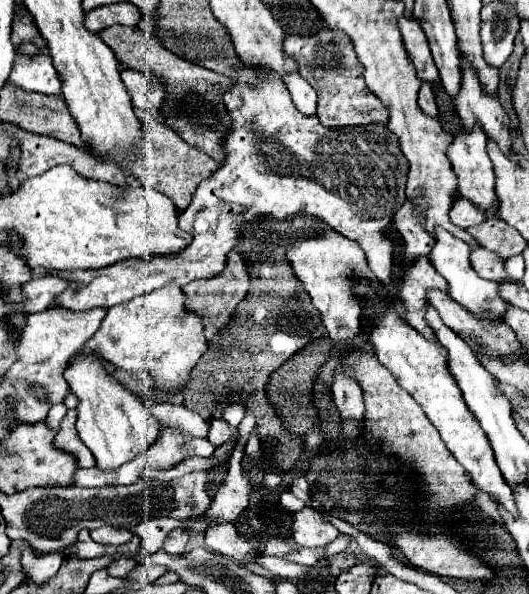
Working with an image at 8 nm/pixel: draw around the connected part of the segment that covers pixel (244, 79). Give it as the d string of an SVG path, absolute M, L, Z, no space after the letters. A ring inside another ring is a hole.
M241 59L233 65L235 83L223 93L223 101L231 119L231 125L221 139L223 161L221 167L199 183L199 189L193 195L191 205L179 215L179 229L189 233L191 243L171 255L153 256L149 260L132 258L113 263L103 269L79 269L73 273L51 271L53 275L67 277L75 283L73 289L67 289L63 297L59 297L59 305L75 311L89 311L95 307L113 307L131 301L137 295L143 295L151 289L163 287L167 281L177 281L185 287L193 279L205 279L221 273L225 267L225 255L235 247L235 239L239 237L239 227L243 223L253 223L257 217L269 219L287 219L299 213L315 215L323 219L331 229L343 233L345 237L357 241L365 251L369 269L377 275L379 281L389 283L393 279L393 253L389 237L391 217L401 209L405 197L407 183L407 159L401 153L399 139L389 131L387 121L357 125L357 127L325 127L319 123L317 115L303 115L293 103L287 87L281 77L265 67L247 67Z

